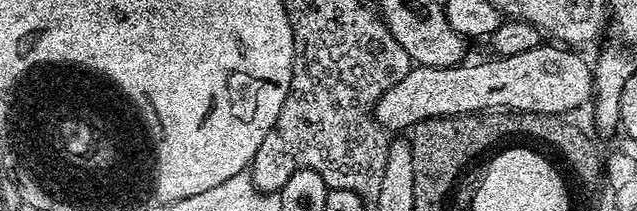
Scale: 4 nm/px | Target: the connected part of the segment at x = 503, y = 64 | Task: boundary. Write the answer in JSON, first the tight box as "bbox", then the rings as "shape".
{"bbox":[374,42,594,134],"shape":[[[543,42],[532,50],[524,50],[524,54],[512,54],[511,56],[494,56],[490,60],[482,60],[479,64],[469,64],[463,62],[461,64],[453,64],[450,68],[437,68],[436,66],[424,66],[423,64],[411,67],[408,74],[404,74],[404,78],[400,78],[400,82],[396,82],[396,86],[392,86],[392,90],[388,90],[383,94],[374,107],[374,118],[378,124],[385,128],[387,133],[402,134],[402,131],[412,130],[420,122],[431,120],[432,118],[440,118],[441,116],[468,116],[471,114],[486,114],[491,110],[505,110],[508,112],[535,112],[536,114],[548,114],[549,116],[562,116],[563,114],[574,114],[577,108],[582,108],[591,103],[594,94],[594,73],[591,65],[586,64],[586,60],[577,51],[571,50],[566,46],[559,46],[554,42]]]}

